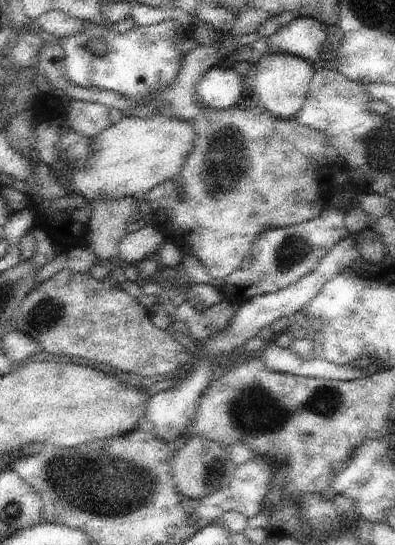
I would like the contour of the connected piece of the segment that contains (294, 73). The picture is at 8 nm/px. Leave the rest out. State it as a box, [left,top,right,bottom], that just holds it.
[249,52,318,121]

